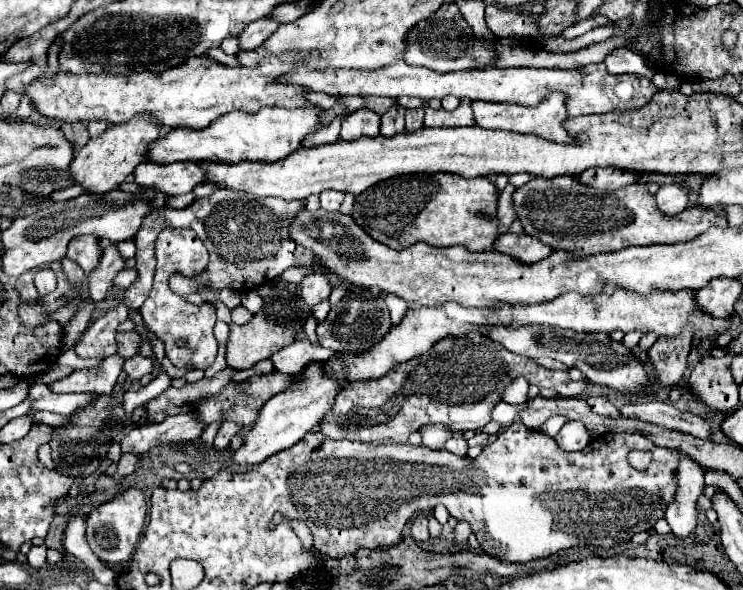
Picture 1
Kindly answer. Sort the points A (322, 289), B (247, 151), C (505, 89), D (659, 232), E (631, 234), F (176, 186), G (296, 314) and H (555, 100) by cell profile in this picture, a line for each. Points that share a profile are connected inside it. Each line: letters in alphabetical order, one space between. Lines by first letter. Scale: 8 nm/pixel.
A
B
C
D E
F
G
H

